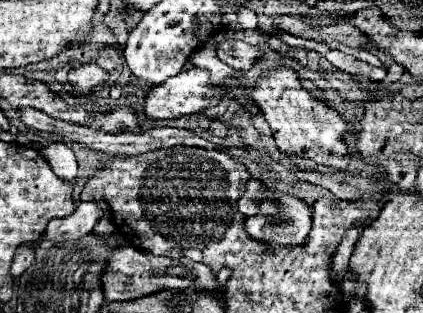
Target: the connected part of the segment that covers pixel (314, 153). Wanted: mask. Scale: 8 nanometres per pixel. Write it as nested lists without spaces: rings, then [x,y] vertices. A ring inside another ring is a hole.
[[[290,67],[270,69],[264,73],[264,77],[256,81],[258,87],[252,89],[252,99],[268,121],[278,149],[286,155],[312,159],[314,163],[332,167],[334,171],[346,171],[350,163],[350,153],[344,143],[346,123],[338,117],[334,109],[326,107],[324,101],[312,97],[306,89],[294,87],[294,75],[296,73]]]

